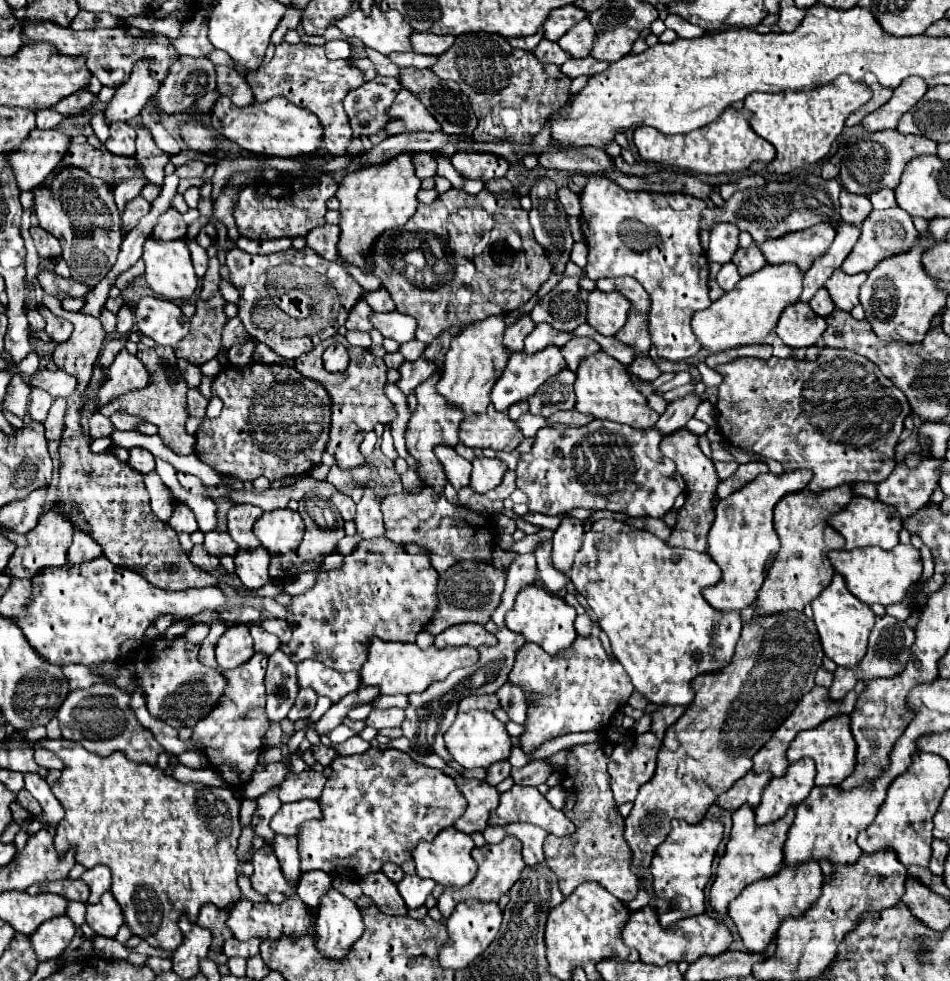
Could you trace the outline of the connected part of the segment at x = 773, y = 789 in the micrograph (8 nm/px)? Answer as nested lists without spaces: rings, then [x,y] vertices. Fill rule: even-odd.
[[[801,759],[793,765],[789,765],[787,773],[781,779],[771,779],[771,783],[763,791],[763,801],[755,809],[755,823],[767,825],[773,823],[789,811],[789,807],[797,807],[803,803],[811,789],[815,779],[815,765],[809,759]]]

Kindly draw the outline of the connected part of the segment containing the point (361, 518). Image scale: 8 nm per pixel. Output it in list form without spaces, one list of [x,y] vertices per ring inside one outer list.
[[[365,487],[361,501],[357,503],[357,515],[355,515],[355,525],[357,533],[363,539],[373,539],[385,533],[385,523],[383,515],[379,509],[377,493],[381,487]]]

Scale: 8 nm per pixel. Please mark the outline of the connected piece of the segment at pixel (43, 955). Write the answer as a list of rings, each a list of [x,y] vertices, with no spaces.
[[[59,915],[53,917],[49,921],[45,921],[37,933],[31,935],[31,943],[33,949],[37,953],[39,961],[47,961],[47,959],[57,959],[63,949],[71,943],[71,939],[75,937],[75,925],[69,919],[69,915]]]

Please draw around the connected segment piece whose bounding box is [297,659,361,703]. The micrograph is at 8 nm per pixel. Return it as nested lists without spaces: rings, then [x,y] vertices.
[[[301,661],[297,663],[297,685],[311,687],[317,695],[329,697],[333,703],[343,699],[353,689],[359,689],[357,673],[339,673],[321,665],[321,661]]]

